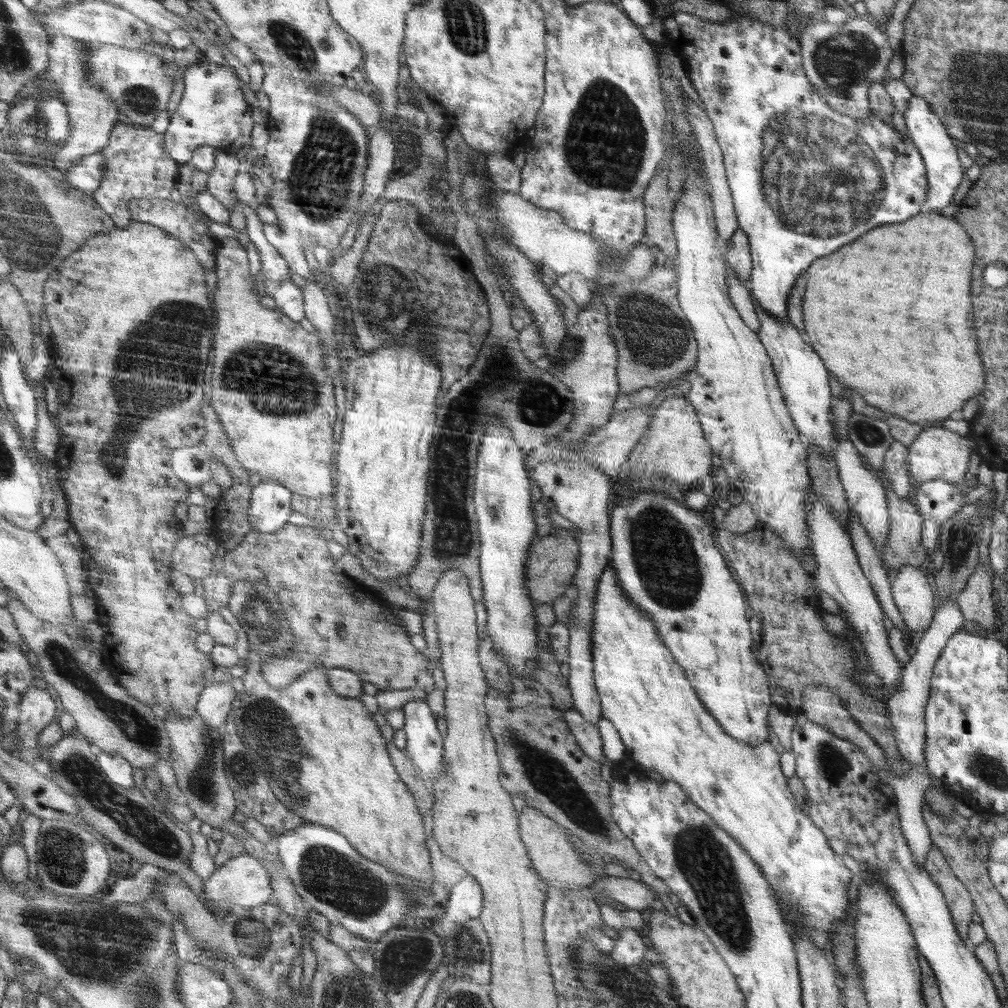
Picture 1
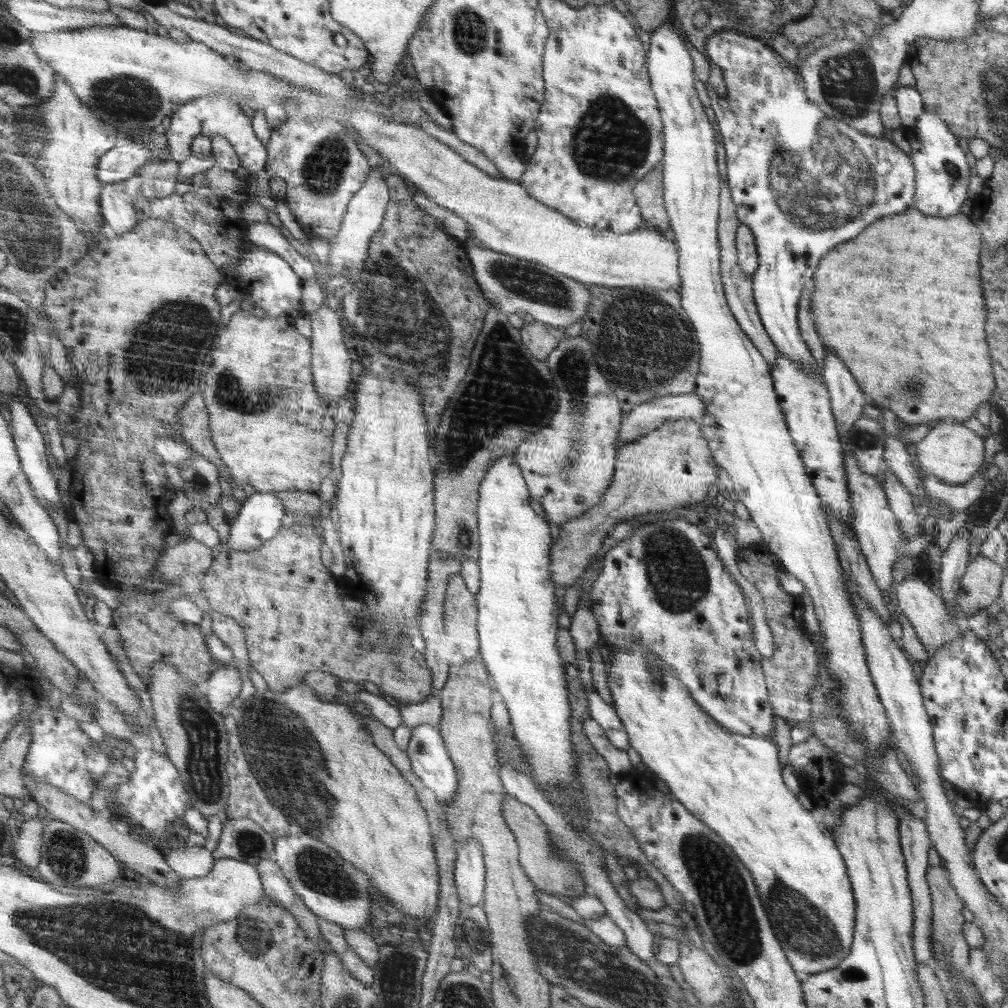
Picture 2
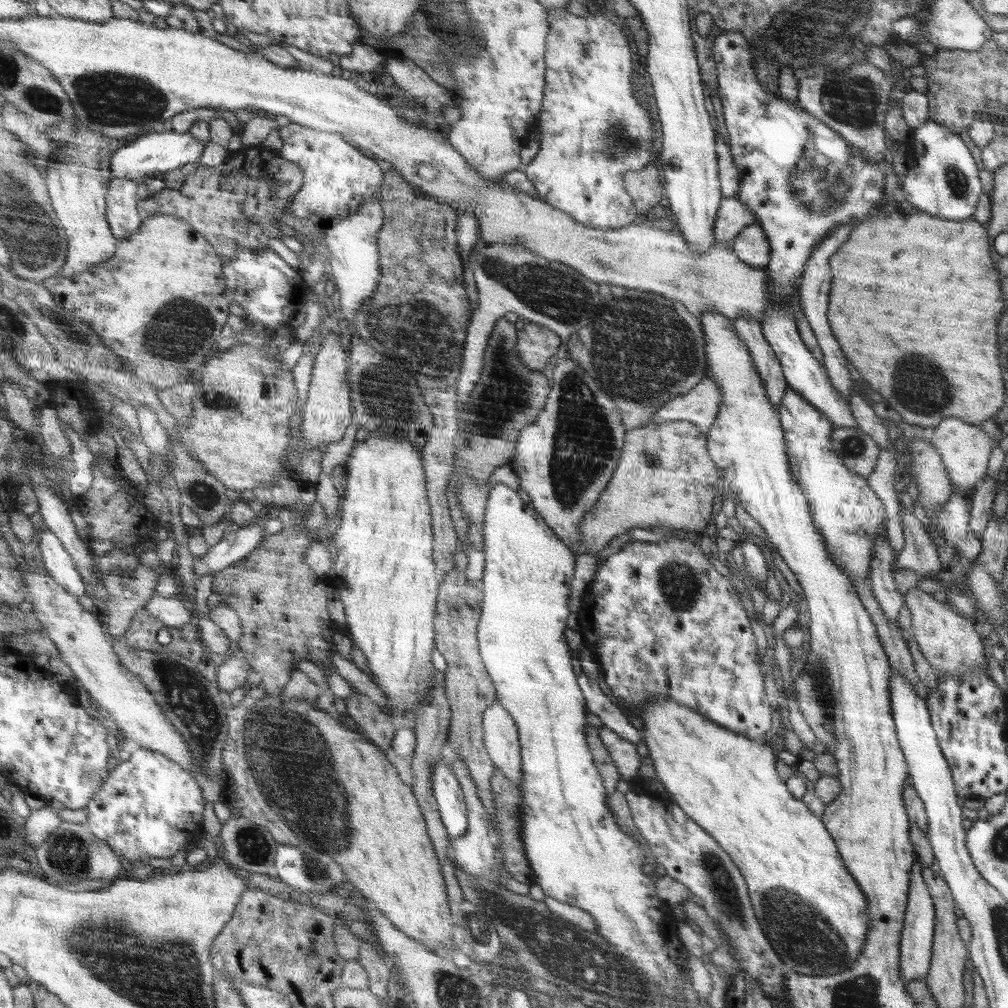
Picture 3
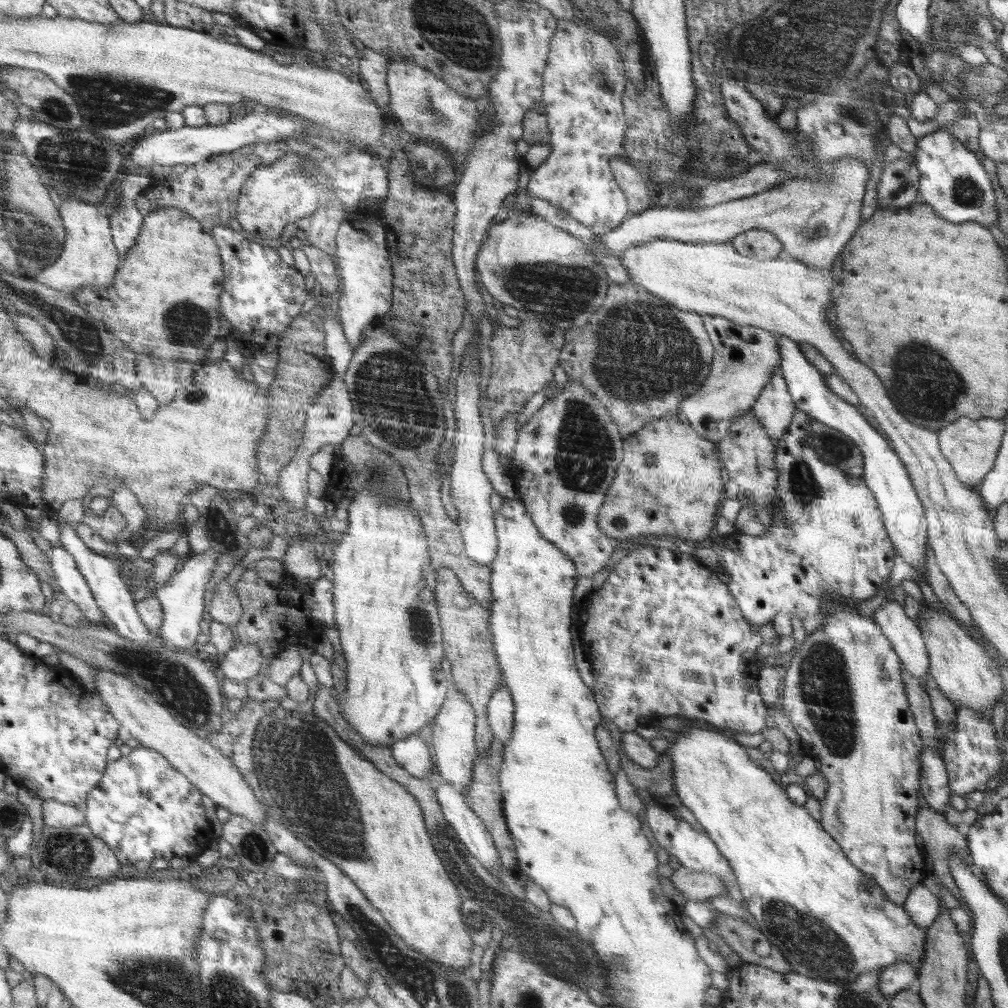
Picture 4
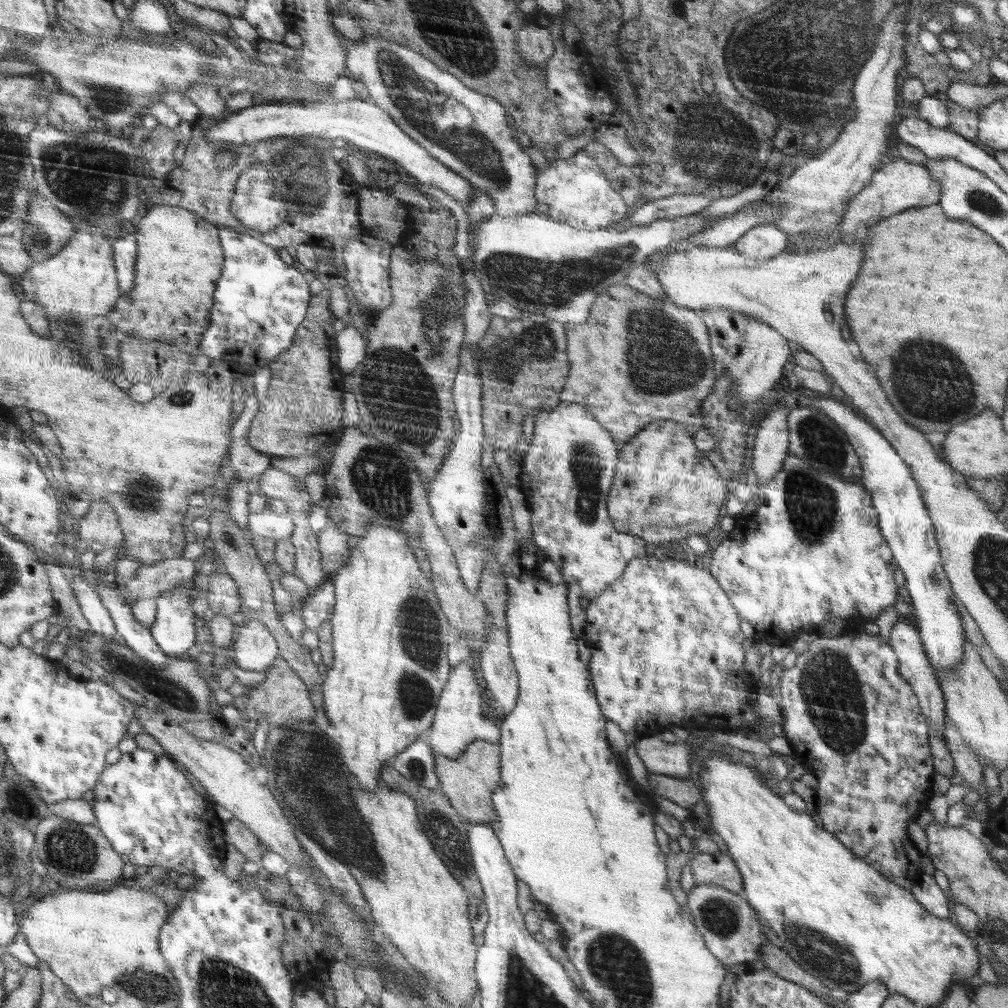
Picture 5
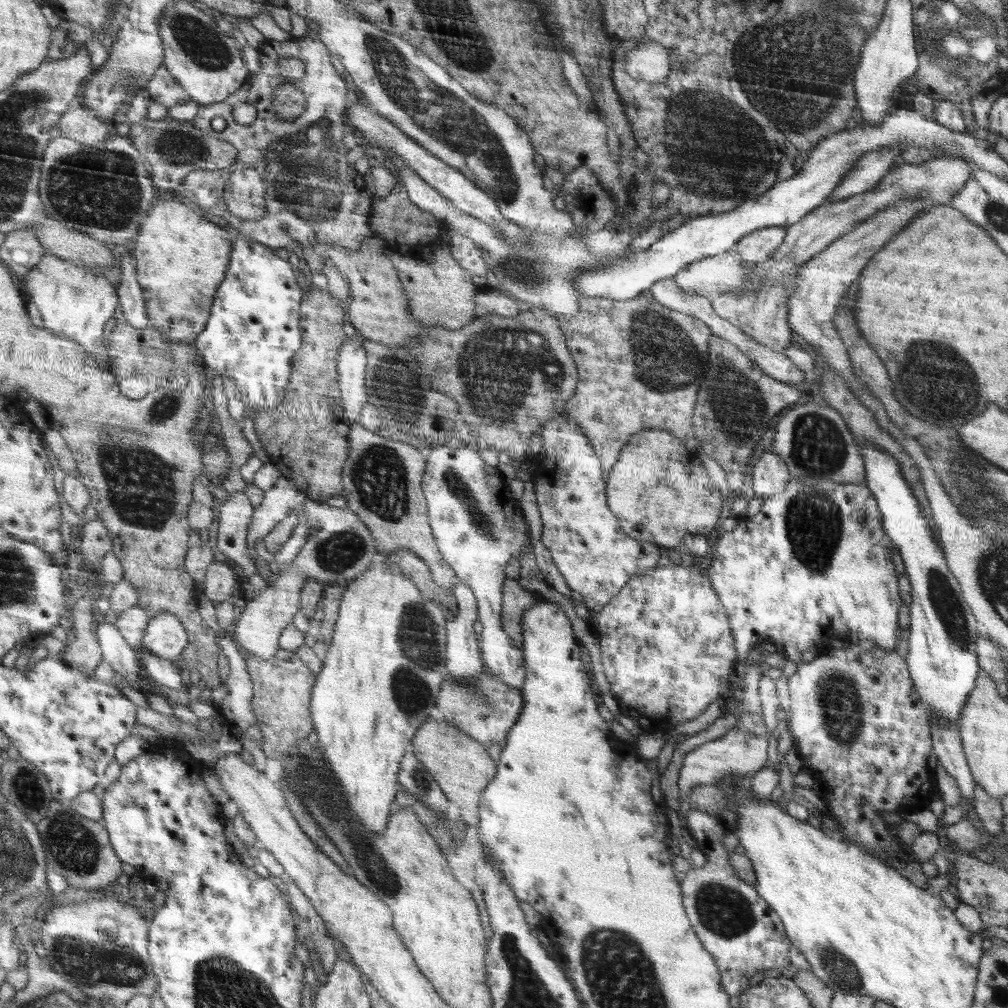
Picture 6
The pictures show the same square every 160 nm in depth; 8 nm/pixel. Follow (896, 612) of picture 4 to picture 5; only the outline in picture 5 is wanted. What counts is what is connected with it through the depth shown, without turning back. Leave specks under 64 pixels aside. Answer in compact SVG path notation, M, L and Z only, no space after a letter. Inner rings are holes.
M899 618L892 630L890 630L890 638L887 640L888 644L896 650L897 659L900 661L900 673L912 685L914 694L920 701L921 711L928 721L929 728L934 729L943 738L944 719L946 718L945 698L936 674L931 667L931 662L926 656L926 651L920 640L919 630L913 623L908 622L904 618Z

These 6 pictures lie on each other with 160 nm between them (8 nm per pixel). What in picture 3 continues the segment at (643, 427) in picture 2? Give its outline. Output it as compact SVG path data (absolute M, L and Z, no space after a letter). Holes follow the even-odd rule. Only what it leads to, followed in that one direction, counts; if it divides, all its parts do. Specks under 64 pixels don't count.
M706 376L685 395L678 395L672 402L665 404L658 412L652 414L652 423L690 421L697 424L701 432L706 434L717 419L721 410L721 388L713 378Z

